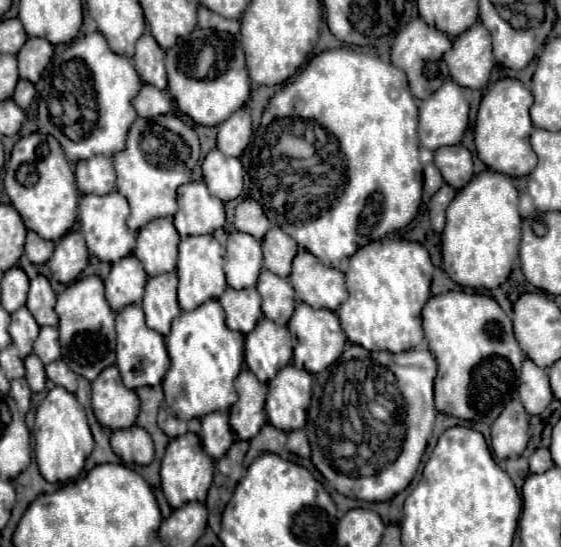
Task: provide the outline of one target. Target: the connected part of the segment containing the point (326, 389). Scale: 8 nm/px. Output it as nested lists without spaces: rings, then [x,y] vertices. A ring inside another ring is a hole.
[[[348,345],[334,365],[330,365],[322,375],[316,375],[312,405],[308,409],[306,435],[312,447],[312,463],[338,493],[372,503],[388,501],[410,485],[426,451],[428,437],[432,435],[436,417],[432,391],[436,369],[438,365],[430,351],[412,349],[394,355],[390,351],[366,351],[358,345]],[[368,395],[372,395],[376,403],[384,405],[384,409],[388,411],[386,421],[376,421],[372,417],[368,409]]]

